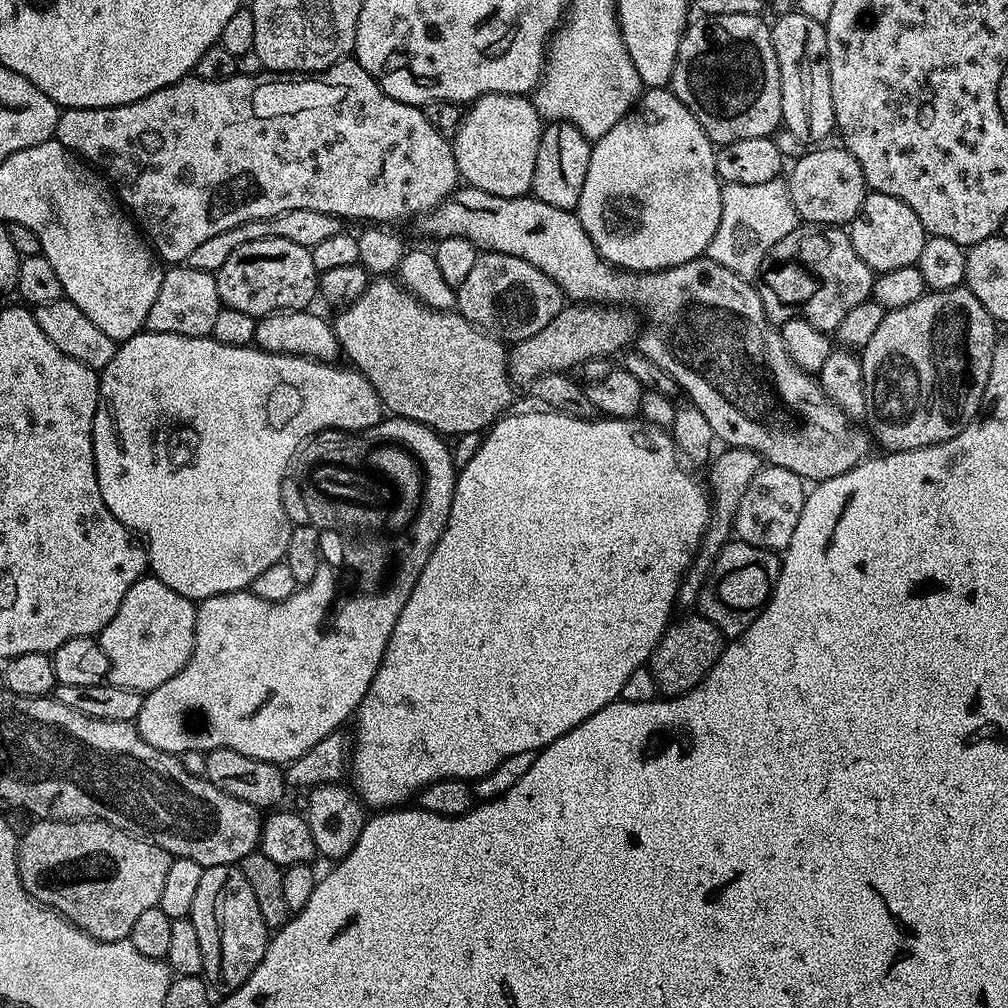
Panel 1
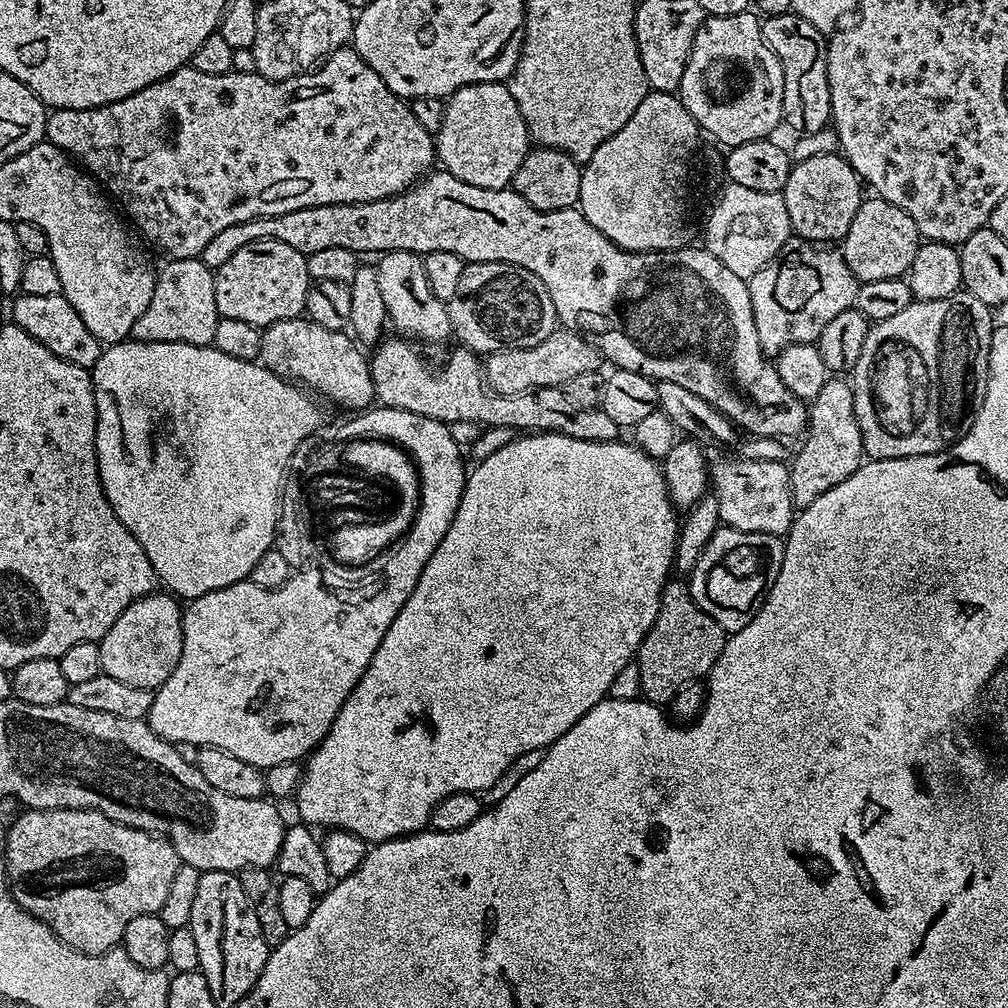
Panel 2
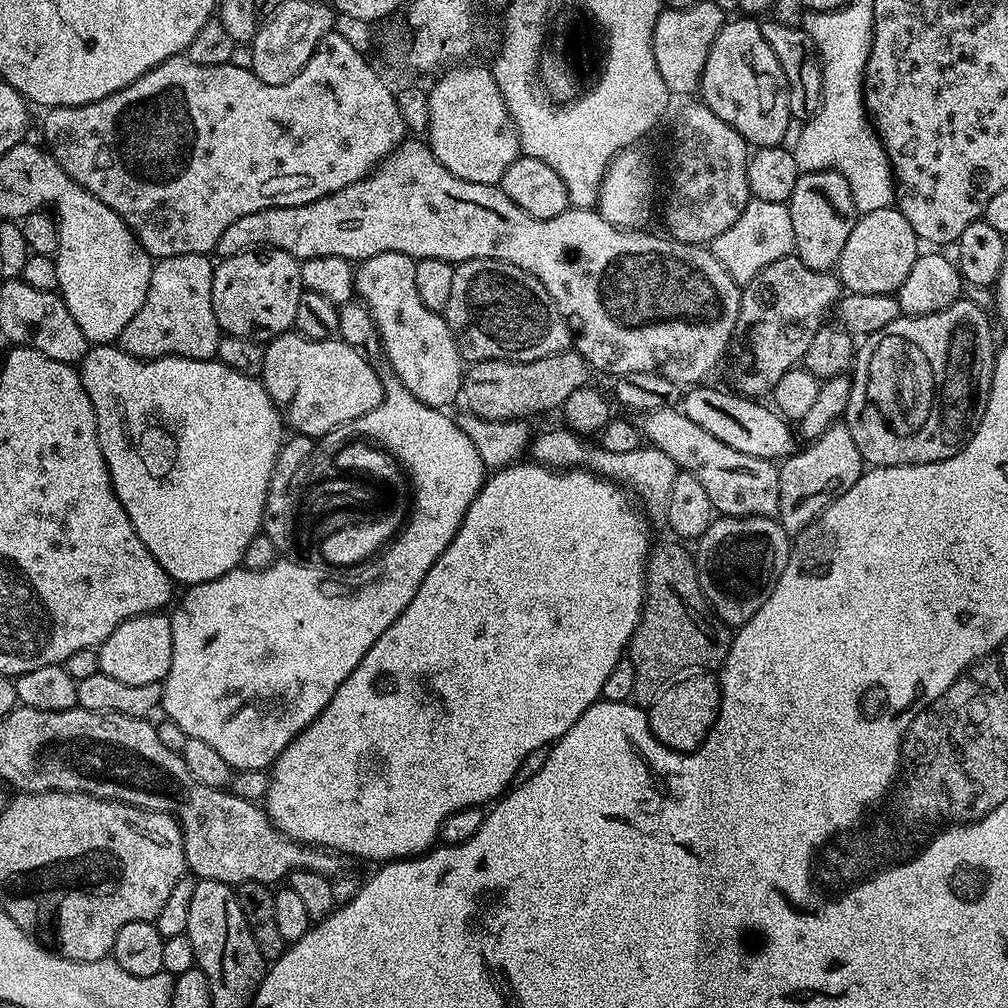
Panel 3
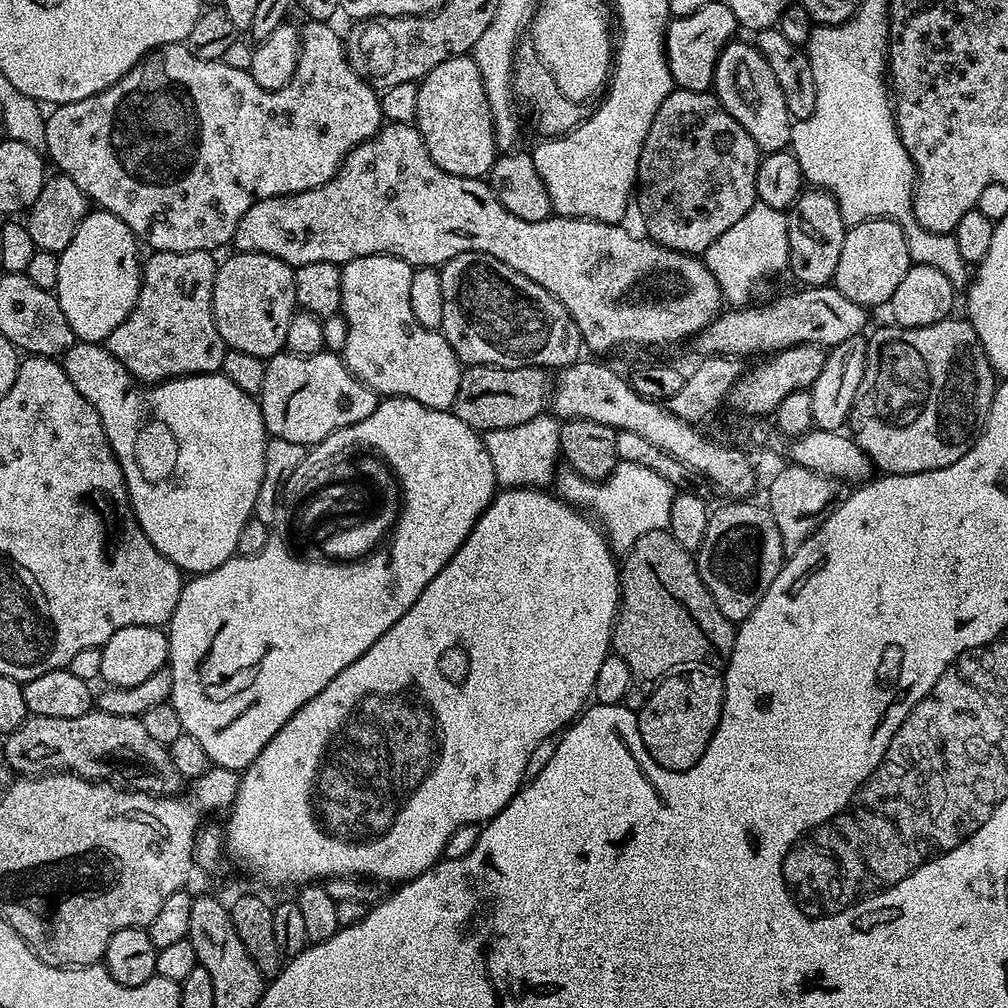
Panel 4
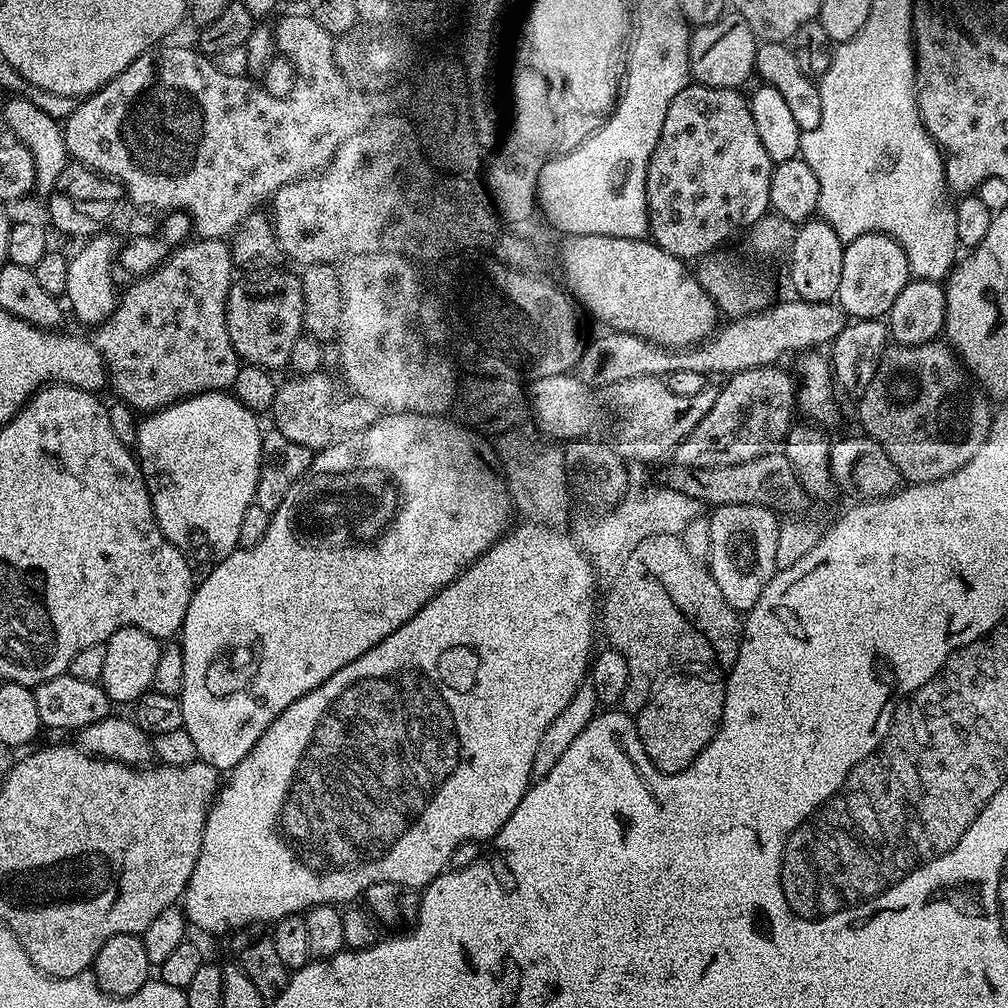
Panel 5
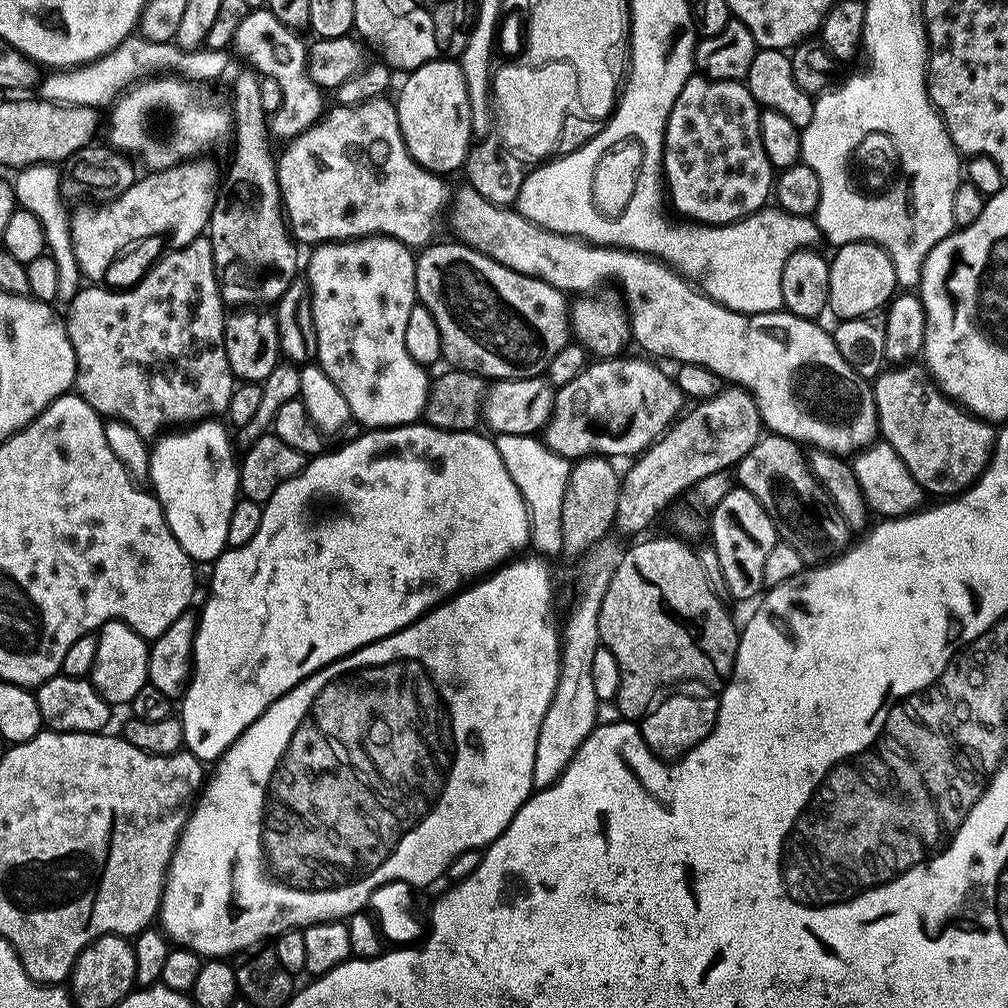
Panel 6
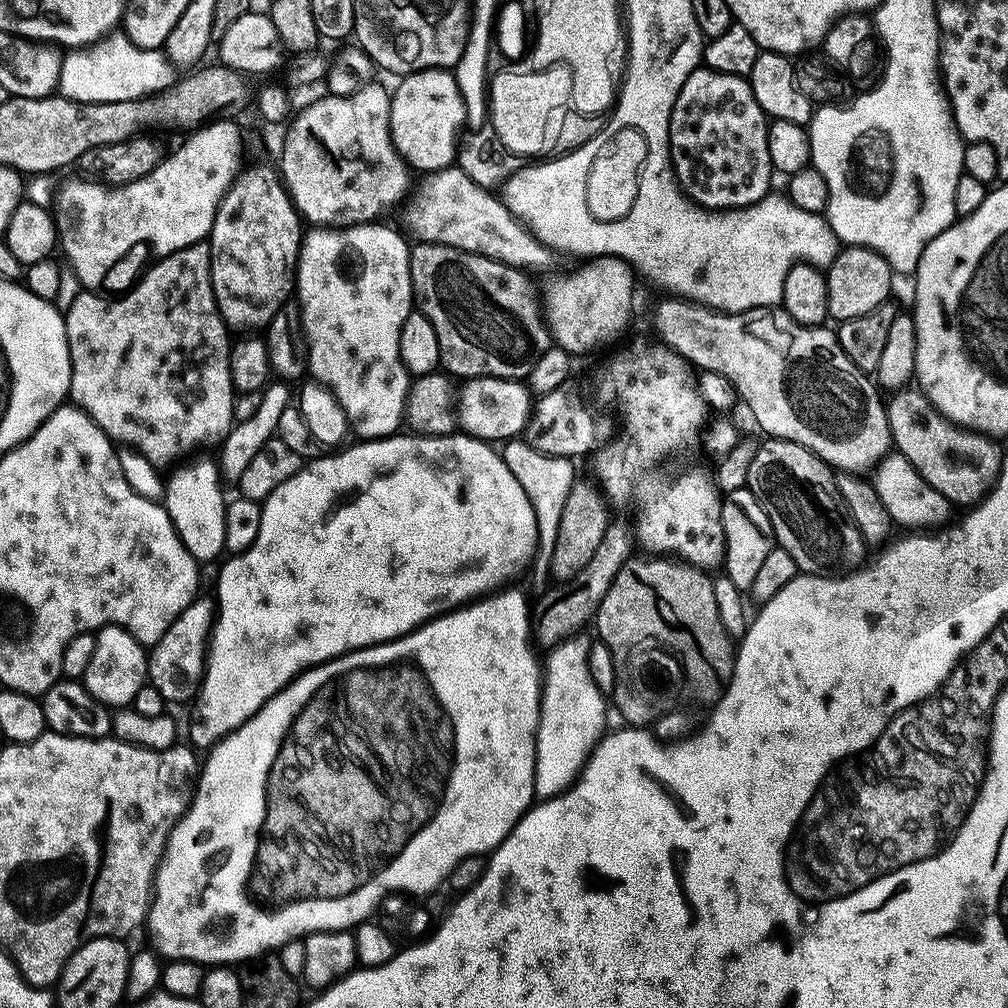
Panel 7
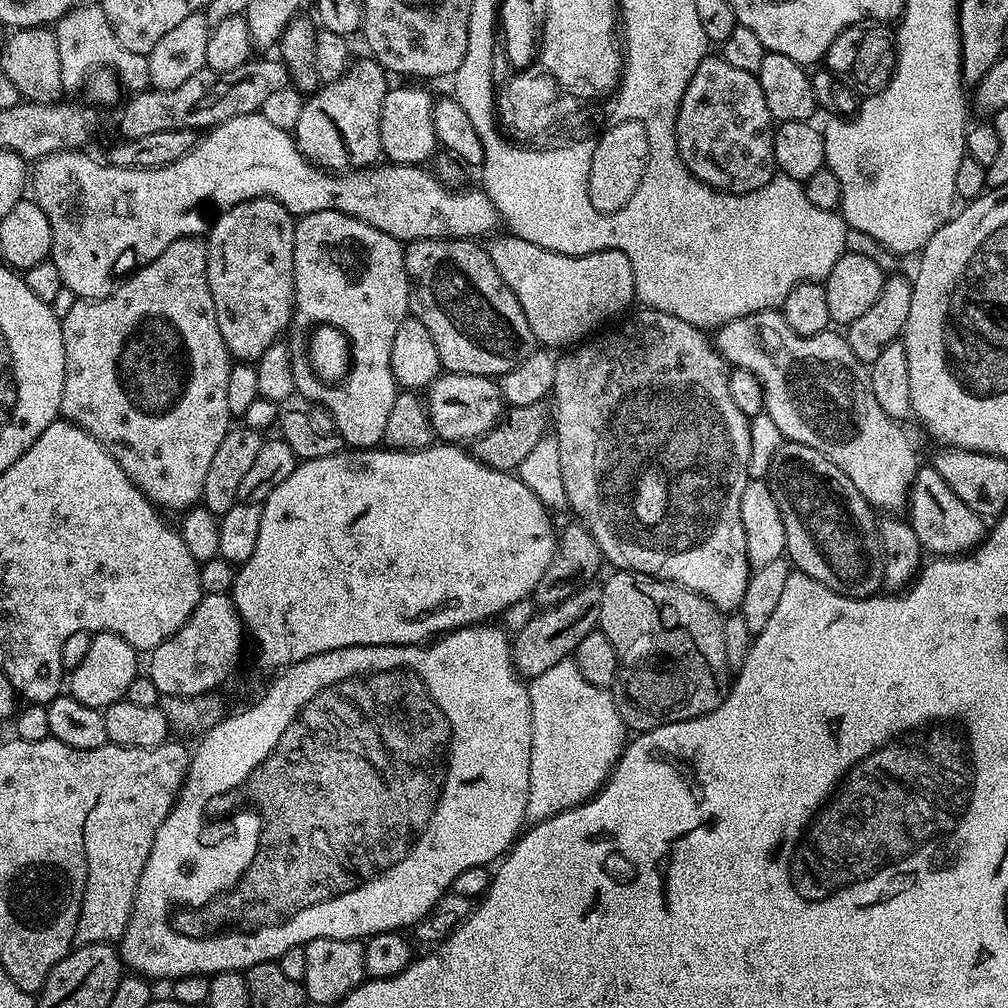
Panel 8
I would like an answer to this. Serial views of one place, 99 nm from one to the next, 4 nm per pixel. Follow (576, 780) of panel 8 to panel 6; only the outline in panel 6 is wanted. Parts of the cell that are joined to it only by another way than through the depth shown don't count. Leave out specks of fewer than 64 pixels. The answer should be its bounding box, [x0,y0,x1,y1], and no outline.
[532,564,614,789]

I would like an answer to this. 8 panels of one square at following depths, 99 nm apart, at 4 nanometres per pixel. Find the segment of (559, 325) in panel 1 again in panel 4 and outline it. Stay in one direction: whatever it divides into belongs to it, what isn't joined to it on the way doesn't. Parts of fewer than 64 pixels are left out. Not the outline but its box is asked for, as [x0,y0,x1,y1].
[451,364,553,434]

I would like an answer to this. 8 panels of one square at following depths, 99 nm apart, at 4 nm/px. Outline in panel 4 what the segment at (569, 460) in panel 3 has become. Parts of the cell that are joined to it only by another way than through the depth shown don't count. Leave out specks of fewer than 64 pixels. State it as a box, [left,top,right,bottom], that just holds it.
[554,460,677,530]

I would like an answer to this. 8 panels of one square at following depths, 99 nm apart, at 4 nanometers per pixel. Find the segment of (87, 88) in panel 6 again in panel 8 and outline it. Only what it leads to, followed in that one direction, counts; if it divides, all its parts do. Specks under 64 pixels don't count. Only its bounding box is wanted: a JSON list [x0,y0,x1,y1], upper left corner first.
[54,2,149,92]

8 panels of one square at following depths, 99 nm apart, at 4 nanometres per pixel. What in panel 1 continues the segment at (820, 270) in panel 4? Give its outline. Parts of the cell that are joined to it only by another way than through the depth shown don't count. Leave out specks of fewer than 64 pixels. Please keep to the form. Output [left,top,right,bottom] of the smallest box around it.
[786,146,866,226]

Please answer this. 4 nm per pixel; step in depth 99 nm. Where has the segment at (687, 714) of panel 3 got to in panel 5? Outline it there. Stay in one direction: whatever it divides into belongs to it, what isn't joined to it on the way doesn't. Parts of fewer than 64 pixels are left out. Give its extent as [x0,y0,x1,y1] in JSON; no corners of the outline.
[636,674,724,775]

